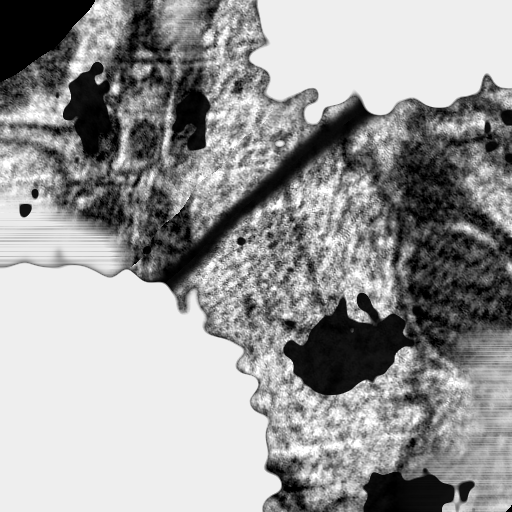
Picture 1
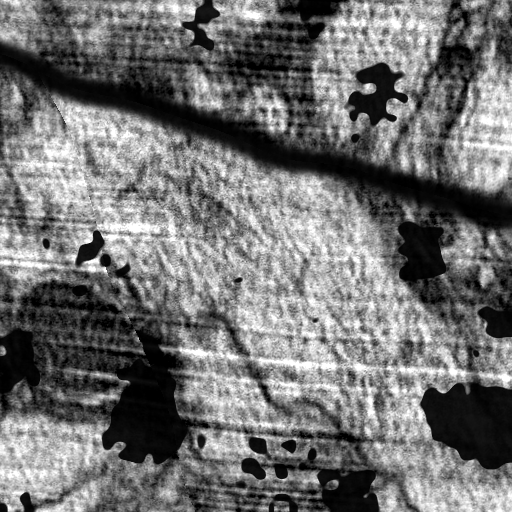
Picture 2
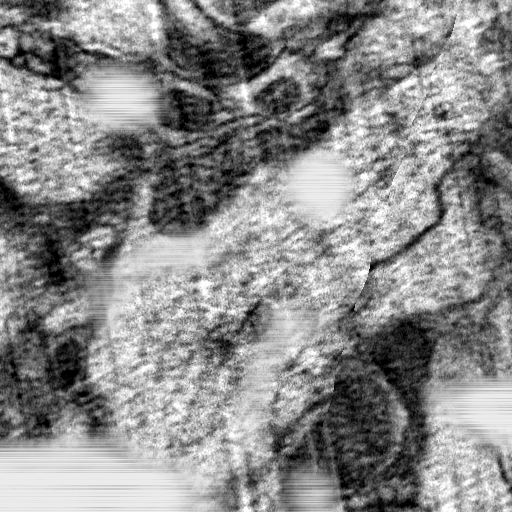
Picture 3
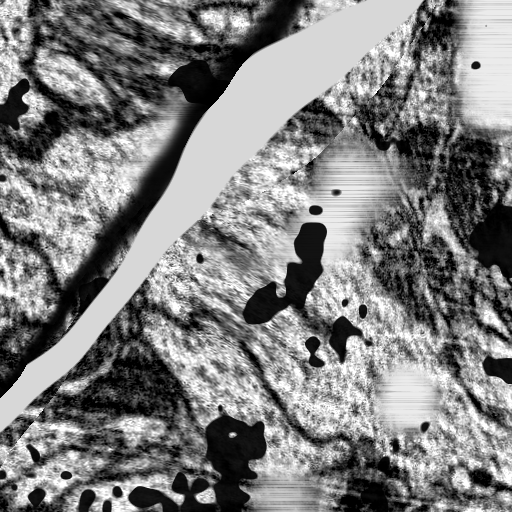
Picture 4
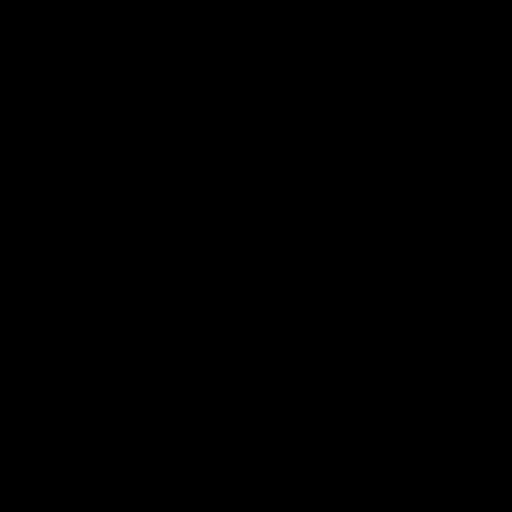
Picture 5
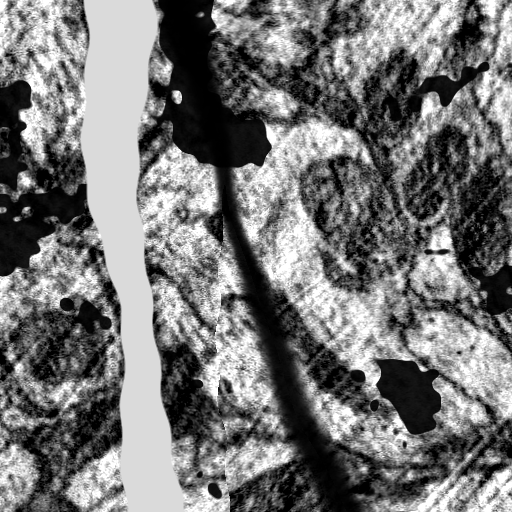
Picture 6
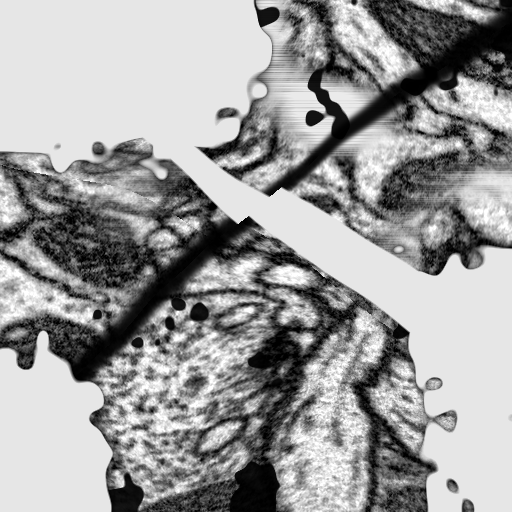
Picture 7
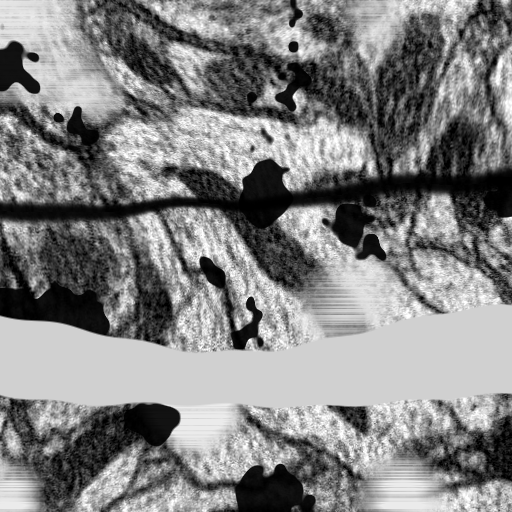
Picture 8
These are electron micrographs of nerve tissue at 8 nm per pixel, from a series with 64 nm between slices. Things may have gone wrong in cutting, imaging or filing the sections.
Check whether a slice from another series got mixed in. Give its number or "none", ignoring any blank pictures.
7

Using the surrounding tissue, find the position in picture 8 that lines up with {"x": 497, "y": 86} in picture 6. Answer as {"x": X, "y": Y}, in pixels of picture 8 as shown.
{"x": 509, "y": 73}

